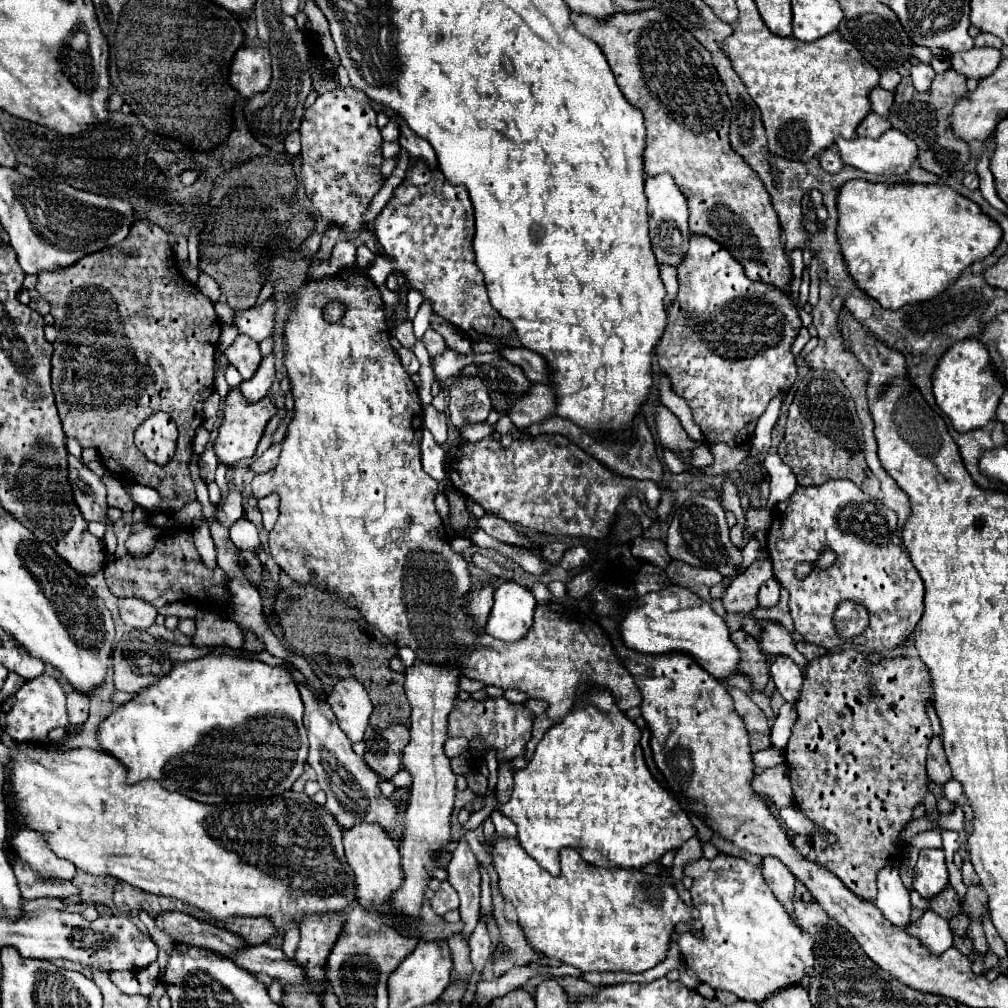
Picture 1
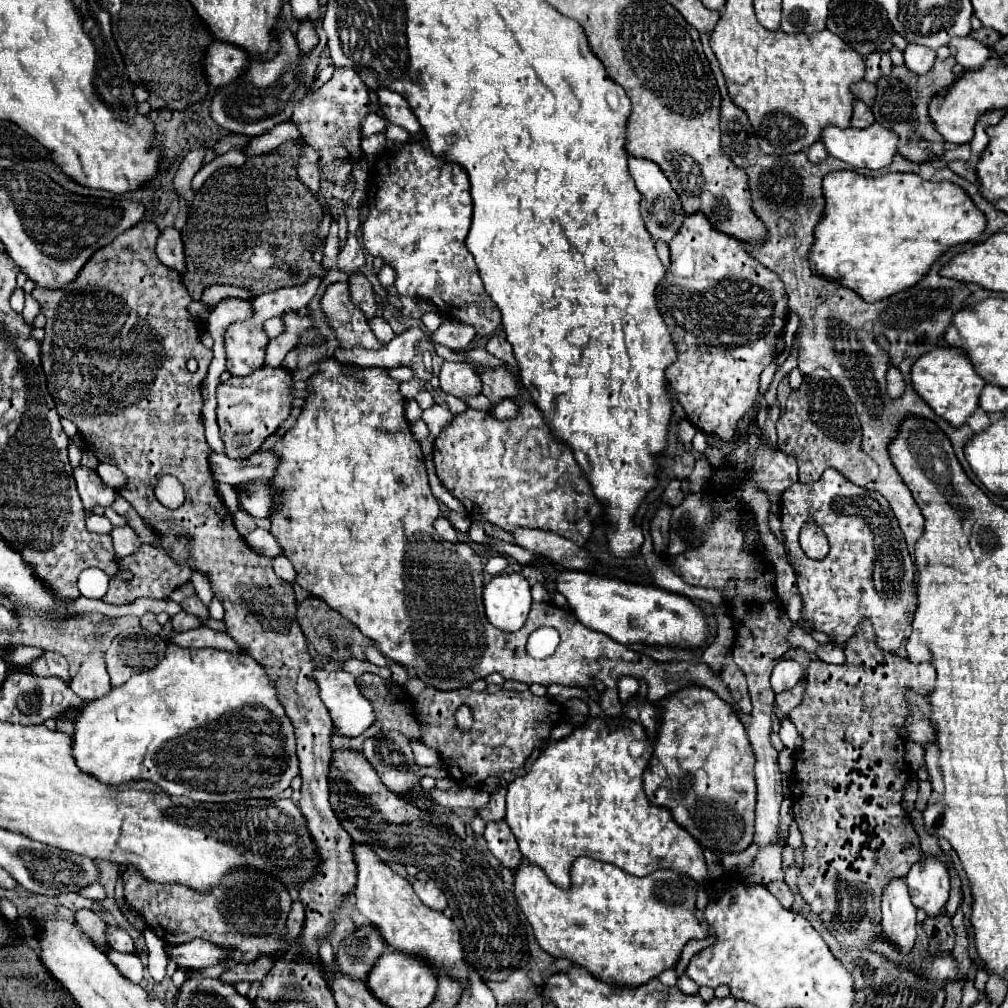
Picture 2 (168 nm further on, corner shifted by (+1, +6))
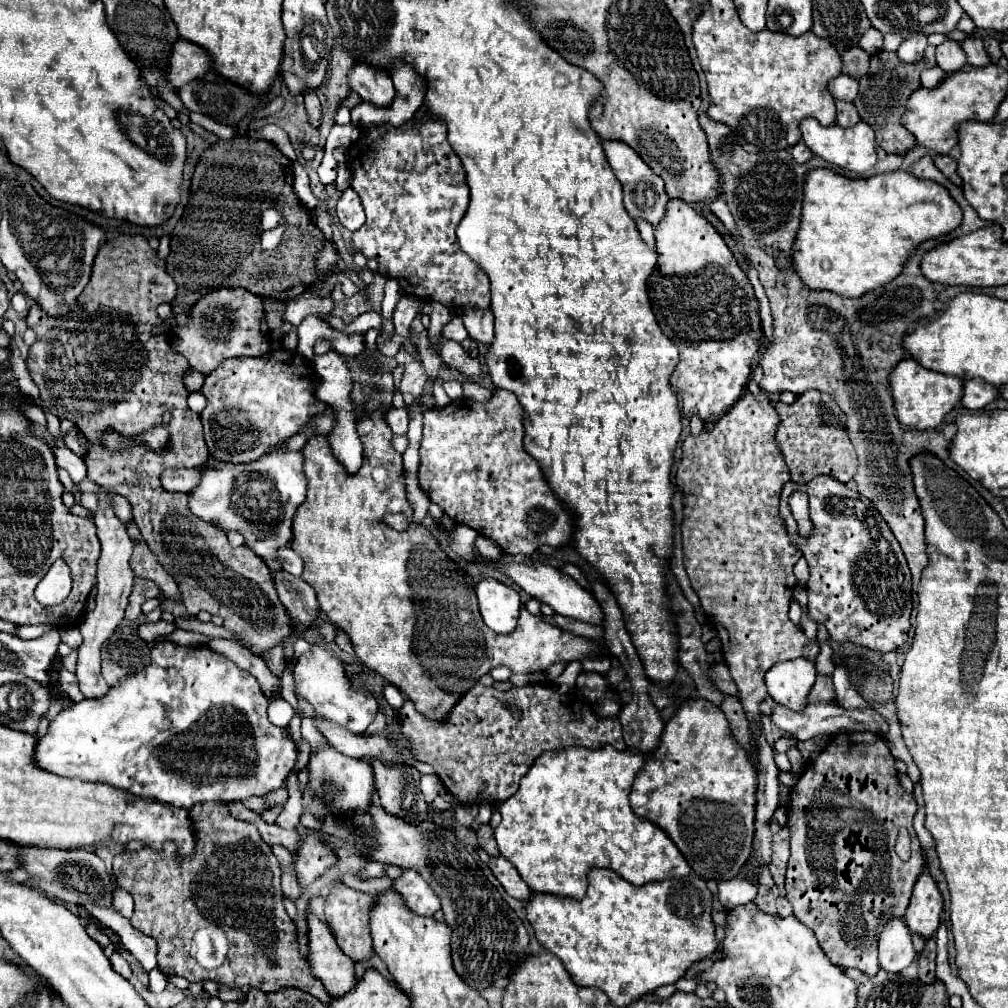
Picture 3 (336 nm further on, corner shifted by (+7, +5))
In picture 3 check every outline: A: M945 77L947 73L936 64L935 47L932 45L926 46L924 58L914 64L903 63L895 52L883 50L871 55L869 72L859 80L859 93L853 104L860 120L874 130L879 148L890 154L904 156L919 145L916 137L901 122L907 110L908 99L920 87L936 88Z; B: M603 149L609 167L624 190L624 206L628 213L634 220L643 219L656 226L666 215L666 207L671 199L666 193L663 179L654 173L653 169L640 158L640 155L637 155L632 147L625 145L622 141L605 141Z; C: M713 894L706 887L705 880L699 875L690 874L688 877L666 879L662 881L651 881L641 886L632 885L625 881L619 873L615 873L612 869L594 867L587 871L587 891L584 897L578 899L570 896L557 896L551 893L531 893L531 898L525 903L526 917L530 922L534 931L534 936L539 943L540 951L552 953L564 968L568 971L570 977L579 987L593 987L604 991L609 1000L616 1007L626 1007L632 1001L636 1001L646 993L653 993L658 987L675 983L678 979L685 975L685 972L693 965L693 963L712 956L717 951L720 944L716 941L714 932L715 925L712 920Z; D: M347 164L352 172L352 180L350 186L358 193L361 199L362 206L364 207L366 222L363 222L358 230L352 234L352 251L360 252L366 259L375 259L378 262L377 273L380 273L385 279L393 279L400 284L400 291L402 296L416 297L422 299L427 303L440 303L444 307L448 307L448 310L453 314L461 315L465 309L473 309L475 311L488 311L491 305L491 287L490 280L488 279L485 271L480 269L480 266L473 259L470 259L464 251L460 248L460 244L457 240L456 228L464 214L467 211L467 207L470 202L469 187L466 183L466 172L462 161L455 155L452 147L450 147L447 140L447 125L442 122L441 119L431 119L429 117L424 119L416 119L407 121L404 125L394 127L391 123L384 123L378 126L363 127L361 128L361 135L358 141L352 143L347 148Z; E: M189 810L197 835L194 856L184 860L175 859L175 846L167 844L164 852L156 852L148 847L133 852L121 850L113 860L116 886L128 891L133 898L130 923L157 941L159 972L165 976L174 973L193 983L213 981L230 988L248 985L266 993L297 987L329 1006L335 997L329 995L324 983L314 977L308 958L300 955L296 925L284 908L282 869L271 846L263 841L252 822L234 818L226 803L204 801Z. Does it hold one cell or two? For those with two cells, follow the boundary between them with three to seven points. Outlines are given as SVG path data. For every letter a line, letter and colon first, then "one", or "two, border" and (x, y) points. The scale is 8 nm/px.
A: two, border (936, 66), (927, 68), (919, 76), (923, 86)
B: one
C: one
D: one
E: one

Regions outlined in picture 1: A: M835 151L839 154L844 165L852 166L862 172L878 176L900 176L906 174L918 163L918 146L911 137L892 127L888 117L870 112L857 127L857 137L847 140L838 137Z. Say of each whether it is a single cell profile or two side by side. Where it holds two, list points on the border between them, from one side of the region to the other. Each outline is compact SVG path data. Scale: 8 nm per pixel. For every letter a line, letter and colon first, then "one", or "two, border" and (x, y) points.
A: two, border (891, 128), (879, 137), (857, 137)

